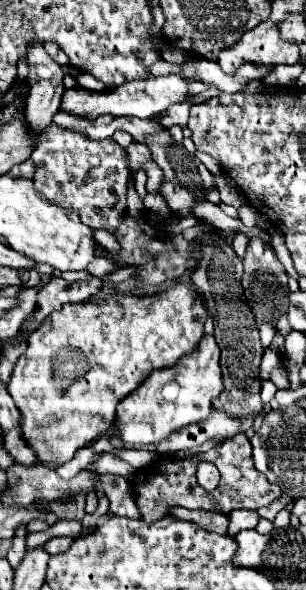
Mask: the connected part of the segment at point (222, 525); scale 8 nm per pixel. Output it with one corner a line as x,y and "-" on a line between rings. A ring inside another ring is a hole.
179,507
179,511
171,511
171,515
179,517
179,519
191,519
207,531
227,535
227,527
229,527
227,515
219,515
219,513
213,513
213,511
191,511
191,509
181,509
181,507

